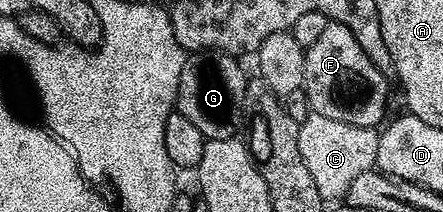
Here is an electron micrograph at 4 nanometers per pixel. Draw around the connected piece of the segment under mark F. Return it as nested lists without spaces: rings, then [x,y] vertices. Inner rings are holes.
[[[330,23],[324,26],[320,38],[312,42],[310,48],[305,49],[304,78],[302,79],[302,91],[306,94],[306,103],[310,112],[324,114],[324,118],[332,118],[336,122],[348,122],[348,126],[364,126],[365,128],[378,128],[387,119],[386,95],[390,88],[388,78],[376,70],[372,58],[360,50],[360,42],[343,24]]]

